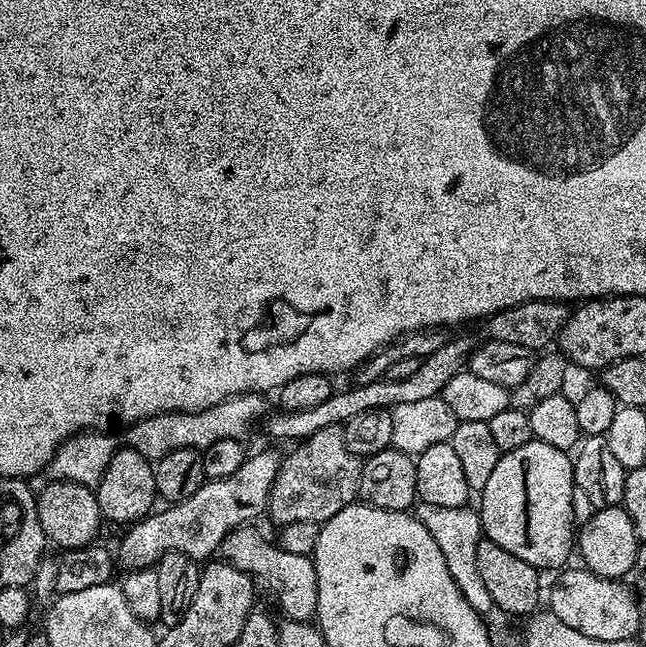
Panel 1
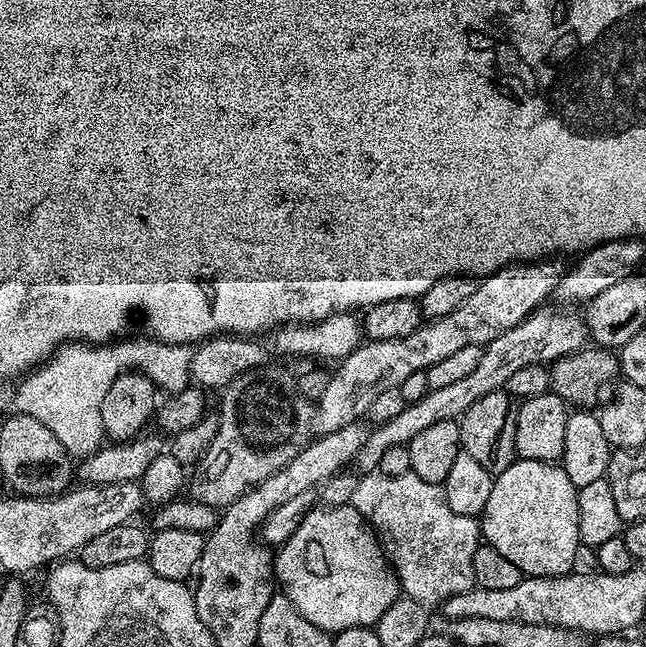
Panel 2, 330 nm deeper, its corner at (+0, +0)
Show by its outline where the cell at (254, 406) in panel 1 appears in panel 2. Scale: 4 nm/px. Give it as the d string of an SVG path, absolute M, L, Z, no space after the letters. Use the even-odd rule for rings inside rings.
M121 338L103 346L83 342L69 342L63 345L64 364L45 362L39 365L38 370L25 375L19 381L20 389L17 387L12 393L11 411L22 416L38 418L38 422L42 422L42 426L49 428L50 434L54 434L54 438L58 438L58 442L62 442L62 446L68 451L69 456L73 458L91 456L102 447L100 407L102 398L106 398L106 390L110 390L110 385L114 383L114 378L118 378L123 372L141 372L146 378L152 380L157 389L164 391L165 388L165 393L168 394L181 392L182 389L189 387L193 345L167 344L151 338L132 339Z

